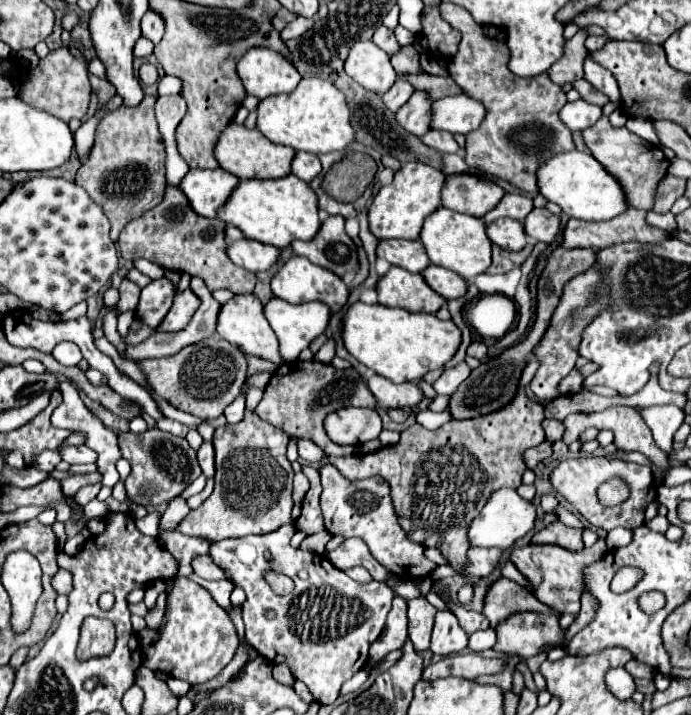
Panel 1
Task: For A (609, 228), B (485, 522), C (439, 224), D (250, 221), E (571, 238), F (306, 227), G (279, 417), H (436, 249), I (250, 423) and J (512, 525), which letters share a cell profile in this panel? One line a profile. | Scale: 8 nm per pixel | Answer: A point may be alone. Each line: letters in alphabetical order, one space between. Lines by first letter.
A E
B J
C H
D F
G
I

